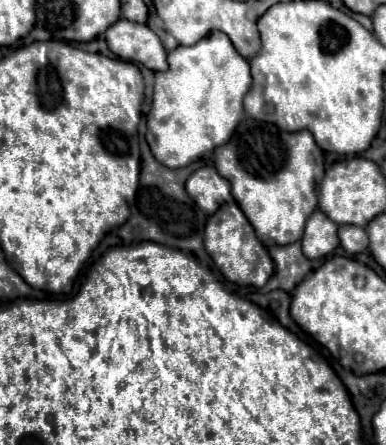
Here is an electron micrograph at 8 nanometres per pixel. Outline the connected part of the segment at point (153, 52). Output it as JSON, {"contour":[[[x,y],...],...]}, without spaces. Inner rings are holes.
{"contour":[[[118,19],[106,31],[108,49],[124,61],[142,63],[152,71],[166,71],[166,51],[154,31],[146,25],[132,23],[126,19]]]}

